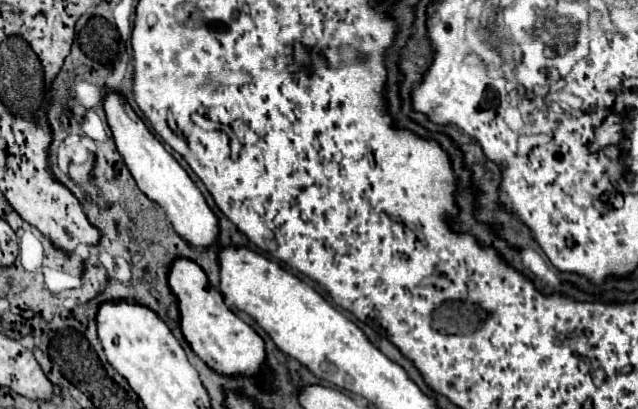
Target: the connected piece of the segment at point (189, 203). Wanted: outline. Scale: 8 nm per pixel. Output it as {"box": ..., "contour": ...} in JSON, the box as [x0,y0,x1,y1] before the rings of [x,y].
{"box":[104,92,218,248],"contour":[[[106,92],[104,96],[104,112],[108,126],[112,130],[112,138],[120,156],[124,158],[130,174],[134,176],[138,188],[156,204],[160,204],[172,222],[174,230],[194,248],[210,246],[218,236],[218,218],[208,208],[202,192],[196,188],[186,170],[172,158],[172,154],[158,142],[158,138],[146,128],[140,116],[132,110],[126,98],[118,92]]]}

